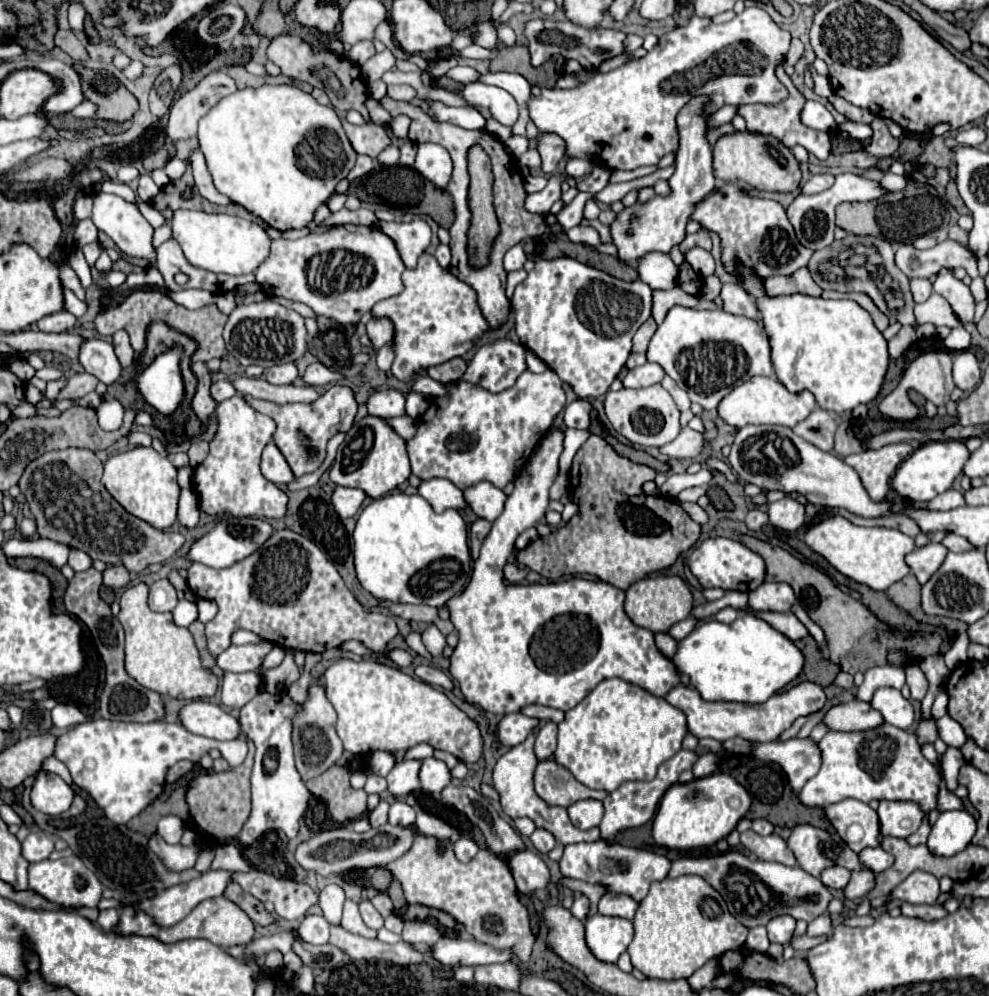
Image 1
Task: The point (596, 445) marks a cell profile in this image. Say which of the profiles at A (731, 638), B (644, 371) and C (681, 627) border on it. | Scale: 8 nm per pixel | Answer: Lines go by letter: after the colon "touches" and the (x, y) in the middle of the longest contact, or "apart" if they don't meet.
A: apart
B: apart
C: apart

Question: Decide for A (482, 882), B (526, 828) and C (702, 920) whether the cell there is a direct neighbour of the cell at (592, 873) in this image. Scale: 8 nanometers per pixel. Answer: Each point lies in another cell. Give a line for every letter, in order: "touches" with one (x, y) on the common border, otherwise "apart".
A: apart
B: apart
C: touches (650, 886)

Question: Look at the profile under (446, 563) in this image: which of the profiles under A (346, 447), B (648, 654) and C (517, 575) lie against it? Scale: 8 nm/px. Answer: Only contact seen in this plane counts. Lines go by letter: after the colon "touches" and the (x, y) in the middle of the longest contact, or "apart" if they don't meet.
A: touches (385, 495)
B: touches (464, 588)
C: apart

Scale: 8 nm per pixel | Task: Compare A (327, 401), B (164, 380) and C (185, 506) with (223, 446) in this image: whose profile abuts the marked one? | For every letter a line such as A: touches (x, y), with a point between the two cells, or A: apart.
A: touches (262, 413)
B: apart
C: touches (198, 500)

